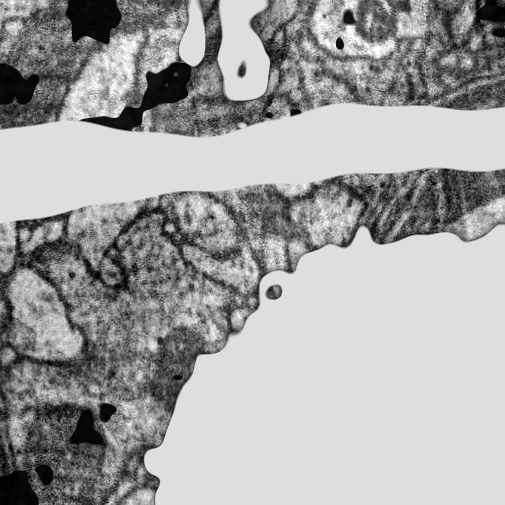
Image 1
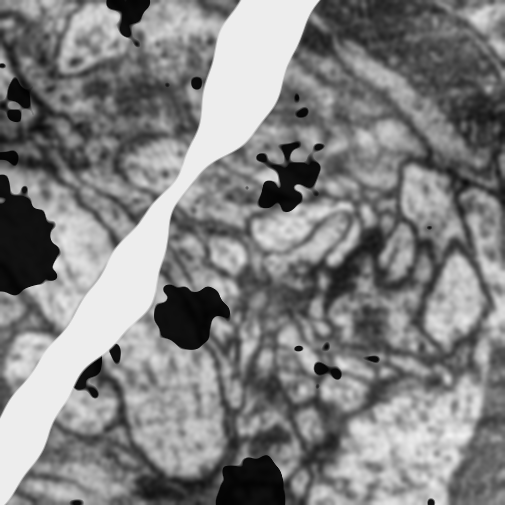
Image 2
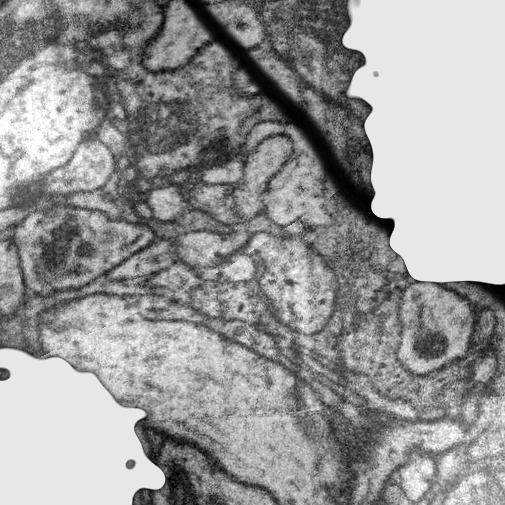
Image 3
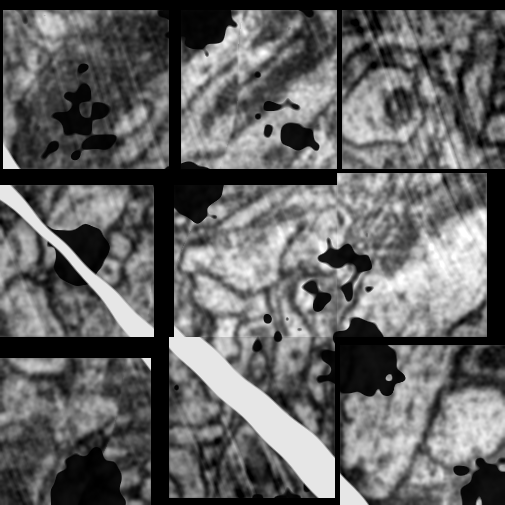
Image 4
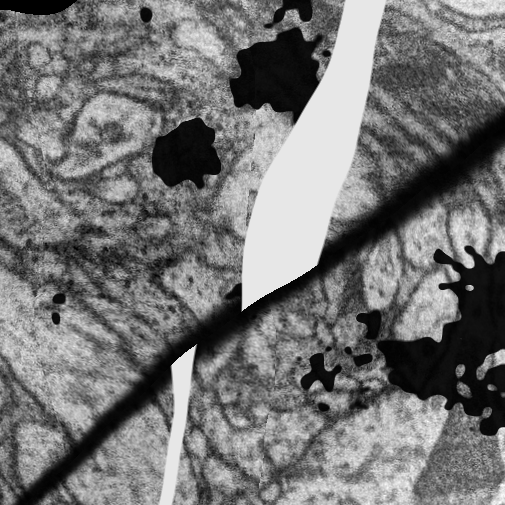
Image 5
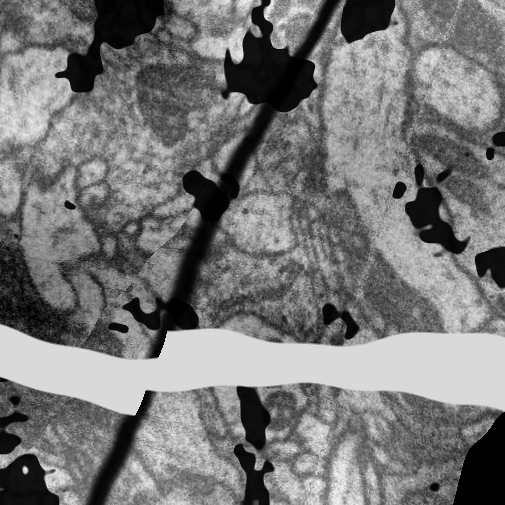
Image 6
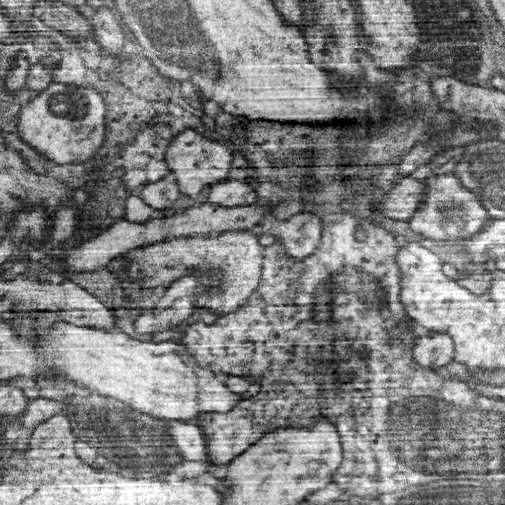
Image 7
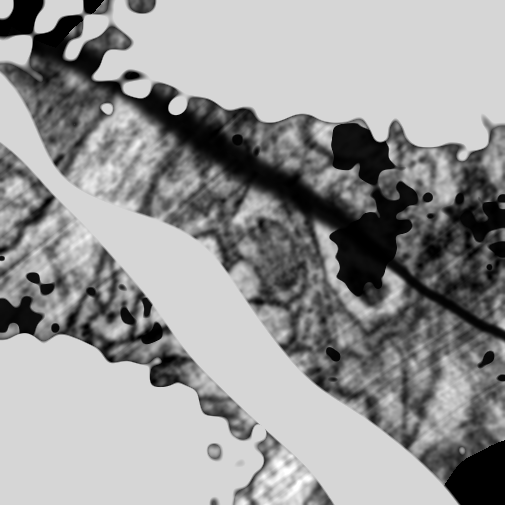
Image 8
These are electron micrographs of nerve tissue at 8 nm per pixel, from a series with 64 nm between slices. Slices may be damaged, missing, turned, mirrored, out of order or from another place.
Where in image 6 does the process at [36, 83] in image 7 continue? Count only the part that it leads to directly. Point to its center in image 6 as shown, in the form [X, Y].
[286, 448]

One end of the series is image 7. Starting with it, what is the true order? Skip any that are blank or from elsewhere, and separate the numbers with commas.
7, 1, 6, 4, 3, 2, 5, 8

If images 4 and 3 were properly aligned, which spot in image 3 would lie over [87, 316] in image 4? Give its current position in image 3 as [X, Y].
[221, 64]

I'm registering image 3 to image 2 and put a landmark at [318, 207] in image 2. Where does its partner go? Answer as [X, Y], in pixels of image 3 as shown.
[303, 164]

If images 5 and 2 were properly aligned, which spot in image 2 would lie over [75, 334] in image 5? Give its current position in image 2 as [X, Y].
[71, 237]

